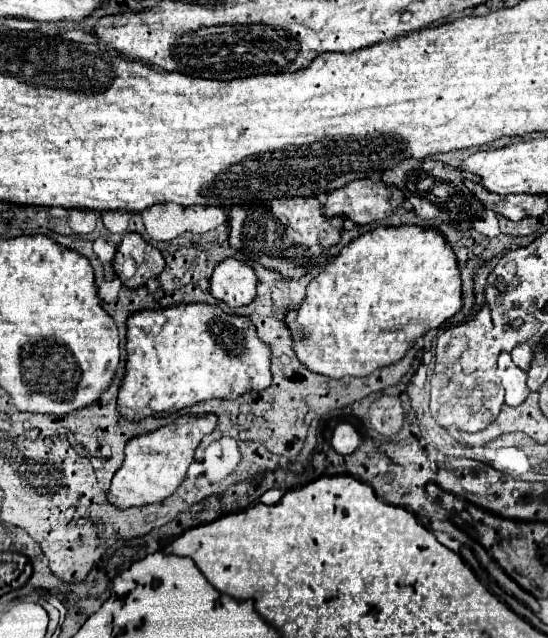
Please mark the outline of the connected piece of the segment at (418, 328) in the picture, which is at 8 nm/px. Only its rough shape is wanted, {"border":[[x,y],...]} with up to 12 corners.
{"border":[[377,227],[309,283],[293,347],[367,377],[459,313],[441,233]]}

